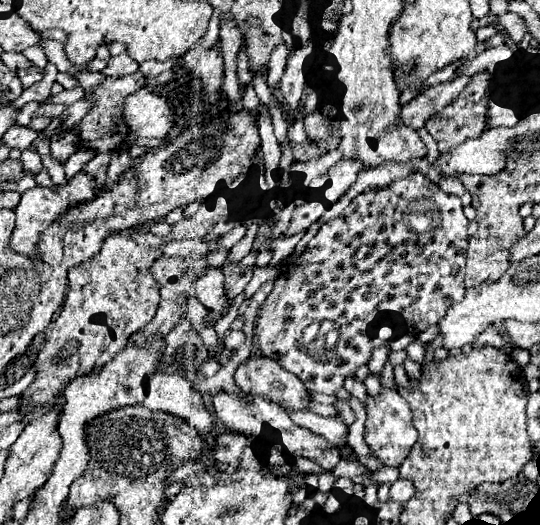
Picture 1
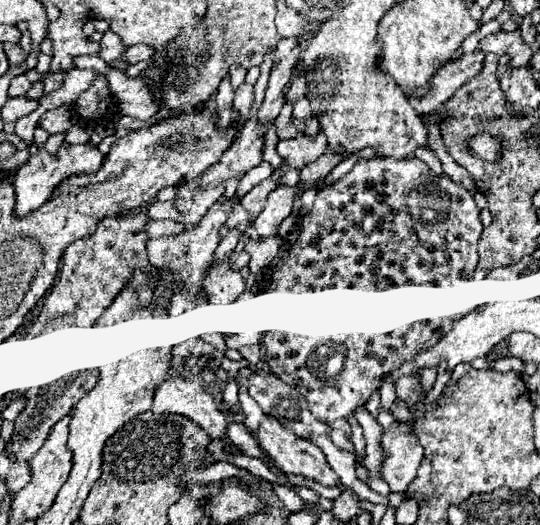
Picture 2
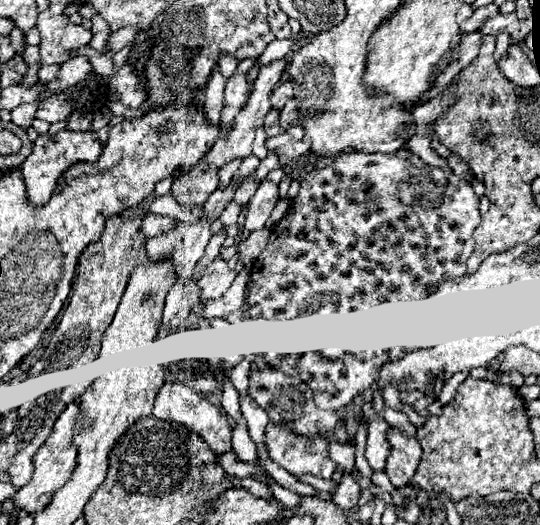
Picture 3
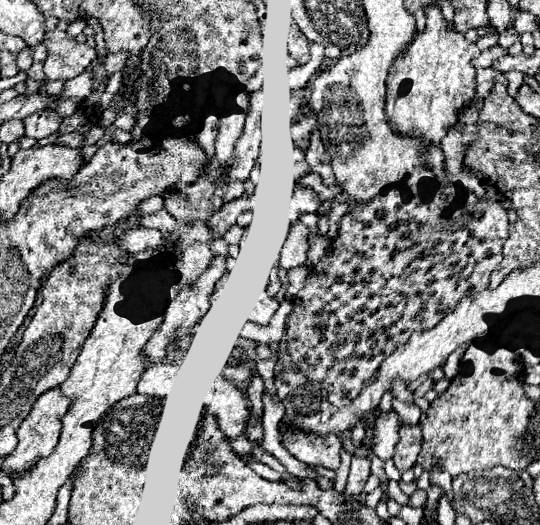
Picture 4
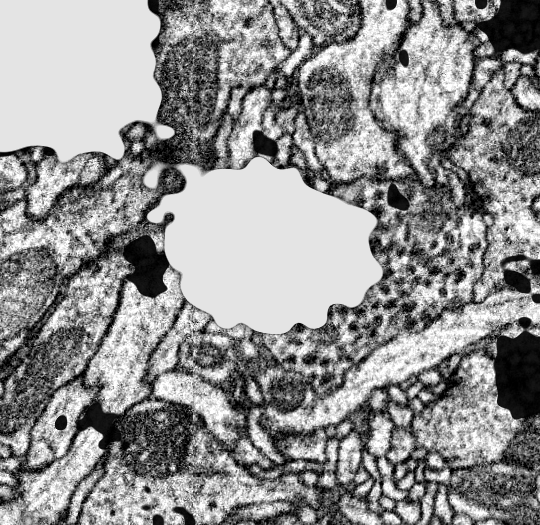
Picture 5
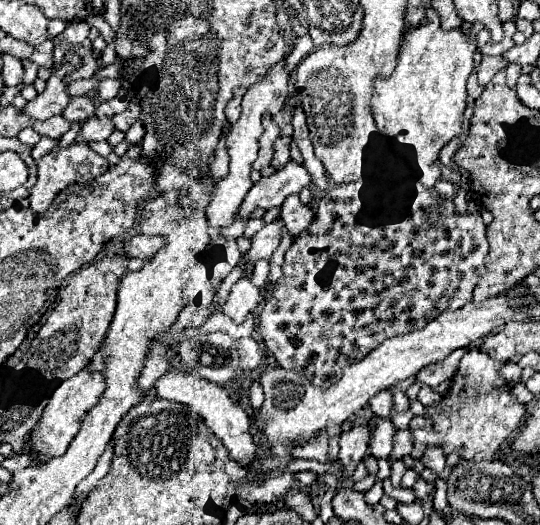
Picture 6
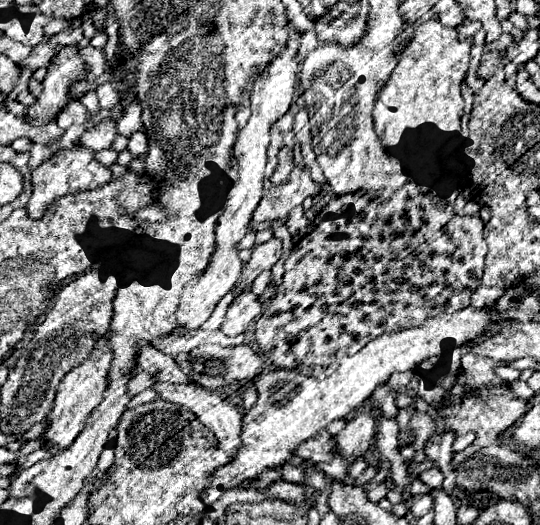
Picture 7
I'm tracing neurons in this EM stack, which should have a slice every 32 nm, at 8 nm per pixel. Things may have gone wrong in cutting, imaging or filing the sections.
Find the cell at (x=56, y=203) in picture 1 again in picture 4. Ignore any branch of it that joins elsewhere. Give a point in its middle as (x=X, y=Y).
(x=31, y=167)

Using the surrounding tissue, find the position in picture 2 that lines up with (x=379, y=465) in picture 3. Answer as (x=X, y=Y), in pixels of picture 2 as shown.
(x=379, y=471)

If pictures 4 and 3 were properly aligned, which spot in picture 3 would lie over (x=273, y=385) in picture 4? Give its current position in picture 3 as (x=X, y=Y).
(x=251, y=392)

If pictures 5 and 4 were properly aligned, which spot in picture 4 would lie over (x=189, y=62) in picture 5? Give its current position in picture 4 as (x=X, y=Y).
(x=171, y=55)

